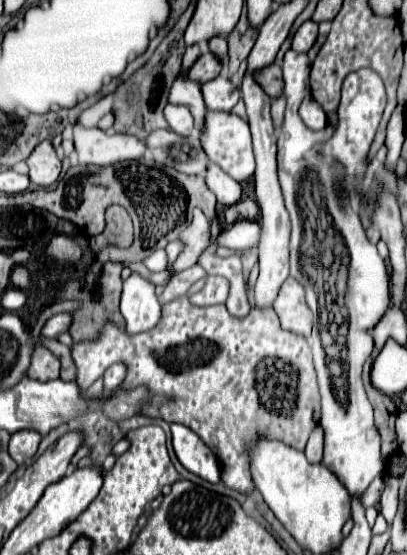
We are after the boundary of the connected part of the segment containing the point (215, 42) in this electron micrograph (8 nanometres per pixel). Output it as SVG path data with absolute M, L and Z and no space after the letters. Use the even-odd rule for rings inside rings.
M216 35L216 37L208 39L208 49L210 49L212 53L216 53L218 59L226 61L226 39L224 39L224 37Z

